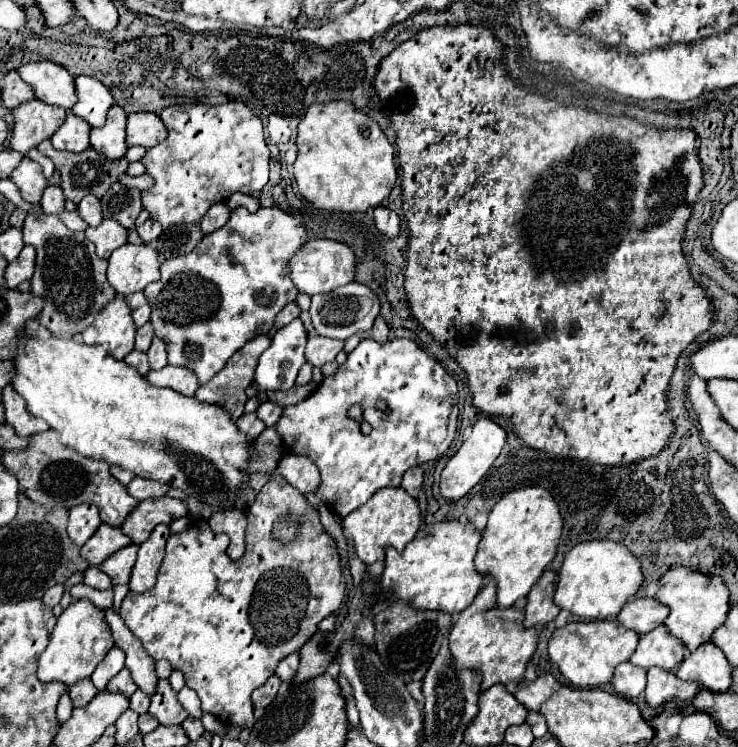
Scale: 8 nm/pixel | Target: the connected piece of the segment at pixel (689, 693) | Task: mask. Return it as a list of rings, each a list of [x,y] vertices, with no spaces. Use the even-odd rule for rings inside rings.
[[[648,668],[648,684],[644,698],[648,706],[656,708],[670,700],[692,700],[698,688],[698,682],[684,682],[662,668]]]

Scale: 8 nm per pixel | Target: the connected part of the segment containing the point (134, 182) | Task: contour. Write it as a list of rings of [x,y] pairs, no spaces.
[[[124,174],[118,182],[128,188],[137,188],[140,191],[148,190],[148,188],[151,188],[153,184],[152,178],[147,174],[140,176],[129,176]]]

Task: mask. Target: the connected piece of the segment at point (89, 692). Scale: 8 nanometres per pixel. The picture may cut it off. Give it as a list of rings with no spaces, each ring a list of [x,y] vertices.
[[[82,680],[82,682],[74,684],[68,690],[68,694],[70,694],[70,700],[72,700],[74,706],[86,706],[98,694],[98,690],[92,686],[90,680]]]

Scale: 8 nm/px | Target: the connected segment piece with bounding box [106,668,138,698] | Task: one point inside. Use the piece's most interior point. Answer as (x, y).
(122, 683)

